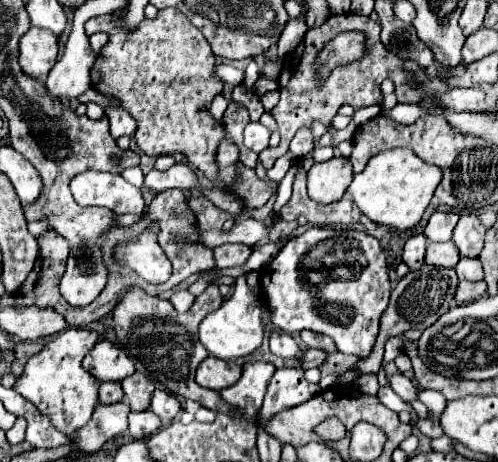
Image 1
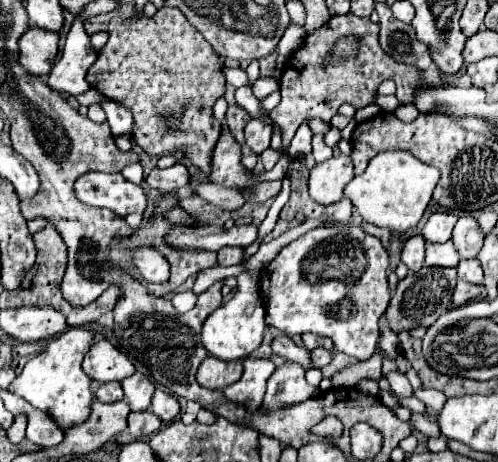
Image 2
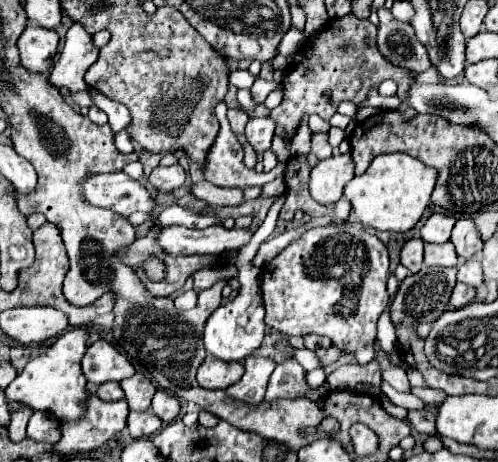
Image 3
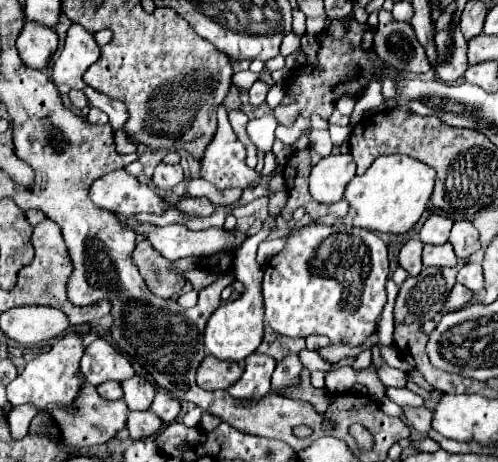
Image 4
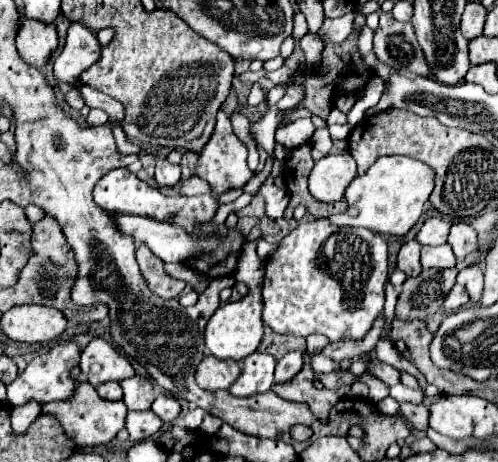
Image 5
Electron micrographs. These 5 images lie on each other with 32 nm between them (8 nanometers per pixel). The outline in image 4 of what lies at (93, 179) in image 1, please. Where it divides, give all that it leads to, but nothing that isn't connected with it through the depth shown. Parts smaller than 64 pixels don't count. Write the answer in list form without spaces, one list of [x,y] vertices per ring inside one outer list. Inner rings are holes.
[[[124,170],[110,172],[100,176],[100,180],[94,180],[88,188],[88,196],[98,208],[106,208],[118,216],[132,216],[136,212],[162,214],[168,208],[156,192]]]

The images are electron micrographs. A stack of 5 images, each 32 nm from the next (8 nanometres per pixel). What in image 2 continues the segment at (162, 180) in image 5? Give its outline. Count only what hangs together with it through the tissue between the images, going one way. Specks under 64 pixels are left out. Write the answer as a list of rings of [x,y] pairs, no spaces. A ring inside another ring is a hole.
[[[174,164],[166,170],[154,168],[148,176],[146,176],[146,184],[154,190],[158,190],[160,194],[164,192],[172,192],[178,190],[182,186],[188,186],[192,182],[192,174],[188,172],[188,168],[184,164]]]

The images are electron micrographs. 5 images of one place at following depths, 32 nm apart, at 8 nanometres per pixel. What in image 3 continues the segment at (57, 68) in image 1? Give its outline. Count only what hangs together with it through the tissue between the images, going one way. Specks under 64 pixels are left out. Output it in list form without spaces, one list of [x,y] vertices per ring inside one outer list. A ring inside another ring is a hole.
[[[74,22],[66,34],[64,50],[48,78],[50,84],[58,90],[66,88],[70,94],[88,90],[90,86],[84,82],[84,74],[96,62],[96,58],[98,48],[92,44],[92,36],[80,22]]]

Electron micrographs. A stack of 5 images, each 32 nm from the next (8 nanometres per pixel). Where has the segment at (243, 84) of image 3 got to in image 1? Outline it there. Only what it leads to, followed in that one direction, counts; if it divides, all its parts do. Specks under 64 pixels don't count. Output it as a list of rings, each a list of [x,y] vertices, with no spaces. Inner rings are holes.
[[[216,64],[214,76],[218,76],[222,82],[228,82],[232,86],[242,84],[242,80],[244,80],[244,72],[234,68],[234,66],[230,66],[230,64]]]

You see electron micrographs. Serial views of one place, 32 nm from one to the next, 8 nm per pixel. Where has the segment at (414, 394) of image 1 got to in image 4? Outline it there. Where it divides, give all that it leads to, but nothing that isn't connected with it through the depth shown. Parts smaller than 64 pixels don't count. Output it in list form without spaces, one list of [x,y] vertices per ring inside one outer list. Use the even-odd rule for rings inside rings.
[[[382,366],[378,368],[380,380],[386,386],[394,386],[394,388],[406,388],[406,372],[398,370],[398,368],[390,368],[390,366]]]

